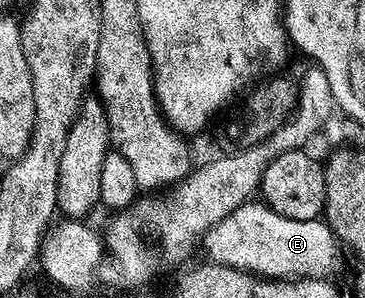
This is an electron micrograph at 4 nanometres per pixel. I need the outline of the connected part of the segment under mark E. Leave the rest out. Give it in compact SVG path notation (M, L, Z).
M258 200L245 202L240 208L233 210L224 220L207 232L204 247L210 255L209 261L236 269L250 271L257 276L269 279L322 278L333 279L334 273L342 266L343 243L338 241L330 225L325 220L288 220L275 210Z

